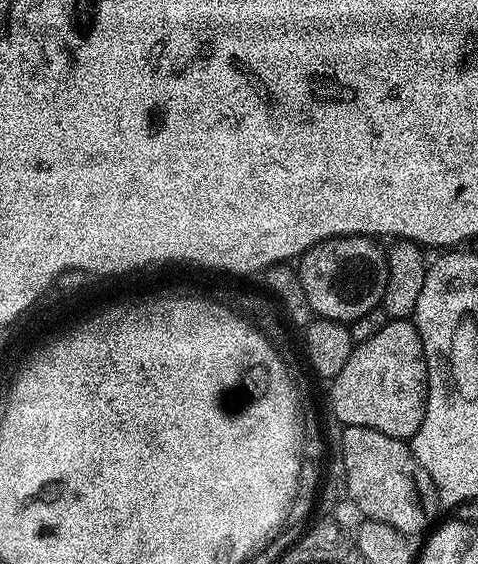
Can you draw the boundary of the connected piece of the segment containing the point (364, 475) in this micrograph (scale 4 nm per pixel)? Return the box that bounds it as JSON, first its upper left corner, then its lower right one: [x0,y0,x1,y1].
[341,427,439,537]

